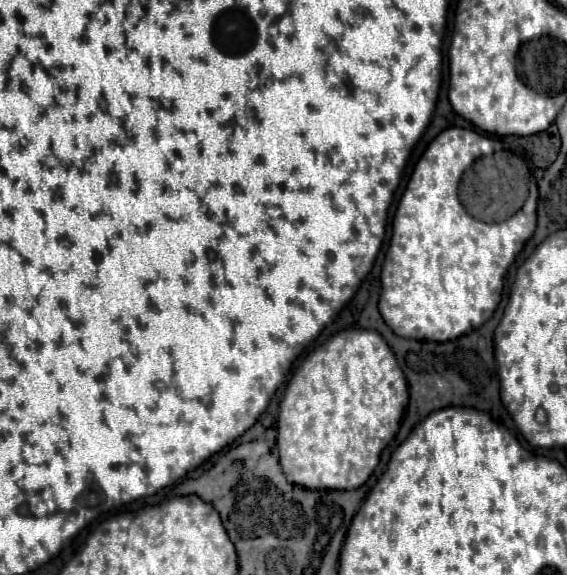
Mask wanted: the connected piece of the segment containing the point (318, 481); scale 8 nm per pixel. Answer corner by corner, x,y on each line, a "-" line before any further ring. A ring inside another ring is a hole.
354,328
334,334
307,355
289,381
279,405
279,461
287,479
305,489
355,489
363,485
379,463
379,453
395,435
407,405
407,383
389,345
377,331

